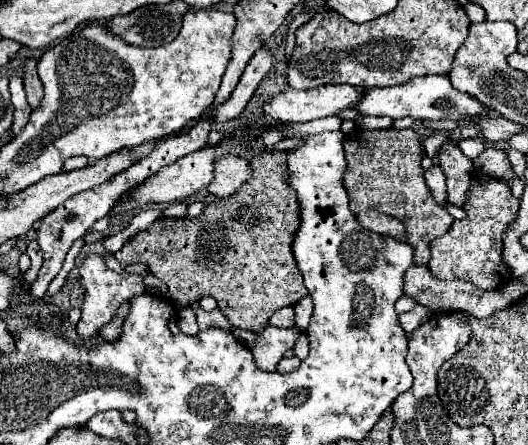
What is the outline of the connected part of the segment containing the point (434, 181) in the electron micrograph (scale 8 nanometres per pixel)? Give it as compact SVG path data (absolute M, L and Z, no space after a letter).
M432 166L430 170L424 172L424 180L426 180L426 186L430 188L430 194L432 198L444 206L446 204L446 180L444 180L444 174L440 170L440 166Z

